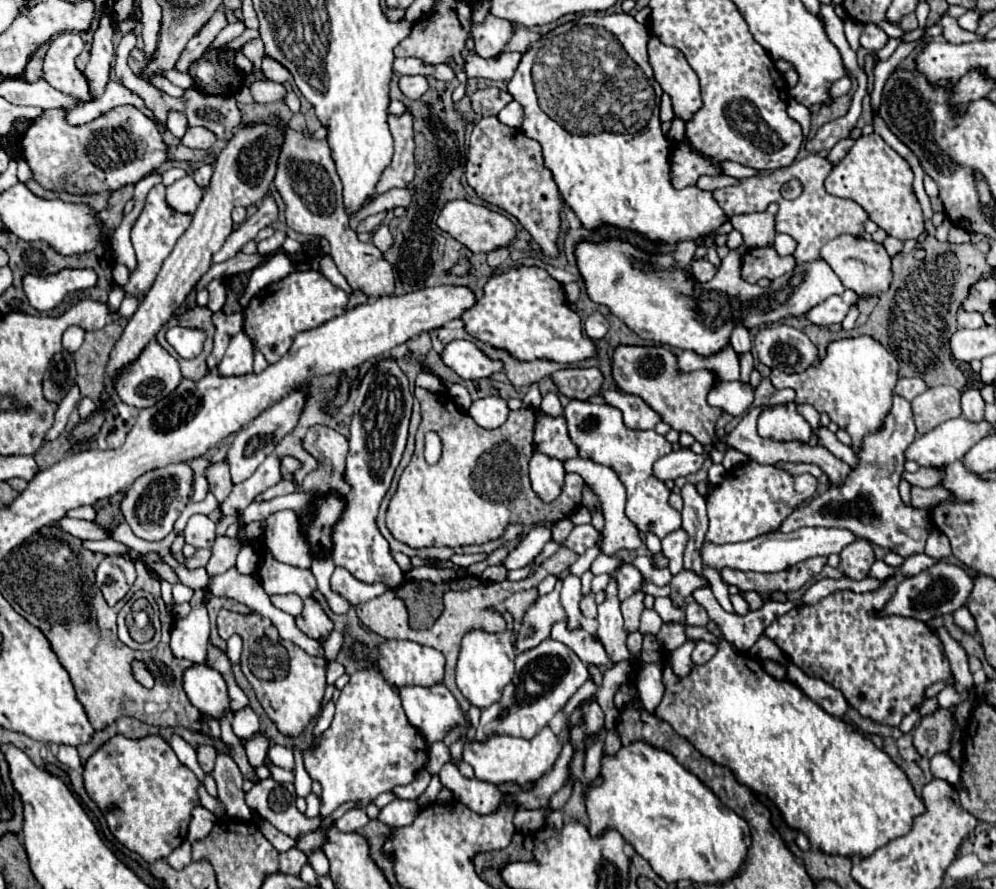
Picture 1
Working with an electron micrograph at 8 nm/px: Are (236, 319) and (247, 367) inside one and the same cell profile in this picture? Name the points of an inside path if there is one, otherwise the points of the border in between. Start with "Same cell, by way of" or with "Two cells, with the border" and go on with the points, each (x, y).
Two cells, with the border (216, 370), (217, 365), (219, 365), (219, 363), (223, 360), (224, 354), (226, 353), (227, 347), (229, 346), (231, 337), (243, 331)

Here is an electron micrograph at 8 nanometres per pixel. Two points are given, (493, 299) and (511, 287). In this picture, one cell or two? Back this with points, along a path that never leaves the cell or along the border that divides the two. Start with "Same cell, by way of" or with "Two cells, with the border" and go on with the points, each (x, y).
Same cell, by way of (505, 297)

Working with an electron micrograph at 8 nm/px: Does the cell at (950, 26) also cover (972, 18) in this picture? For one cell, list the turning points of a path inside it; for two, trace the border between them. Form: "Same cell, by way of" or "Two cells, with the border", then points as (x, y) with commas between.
Two cells, with the border (958, 19), (959, 25), (963, 29), (966, 29), (970, 32), (977, 32)

